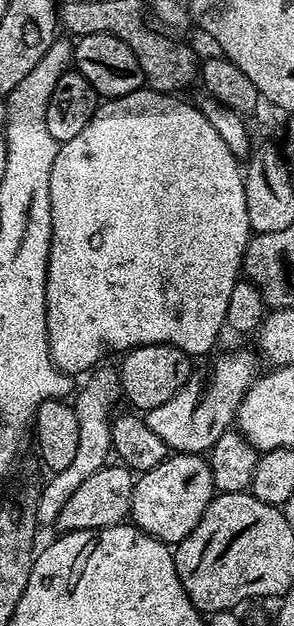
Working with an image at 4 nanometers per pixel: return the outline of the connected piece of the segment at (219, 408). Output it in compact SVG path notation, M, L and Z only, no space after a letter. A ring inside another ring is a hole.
M224 352L213 362L204 381L199 378L188 380L182 390L170 398L170 402L147 409L146 423L150 430L154 430L154 434L158 434L158 438L167 442L173 453L207 453L214 442L218 442L218 438L222 438L222 434L233 427L236 411L257 375L256 360L250 353Z

